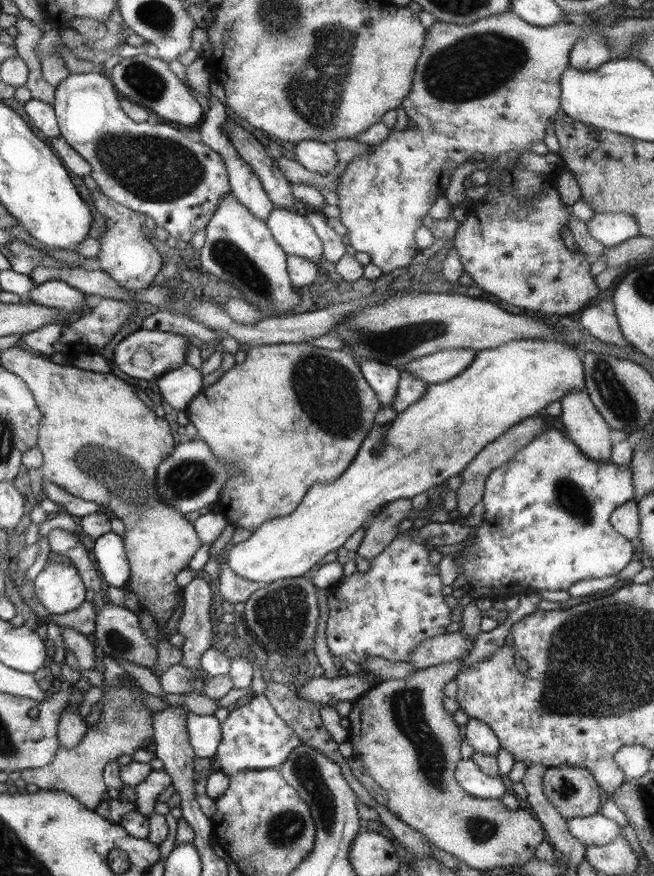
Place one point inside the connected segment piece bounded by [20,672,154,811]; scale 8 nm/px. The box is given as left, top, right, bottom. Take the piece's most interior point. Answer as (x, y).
(125, 722)

